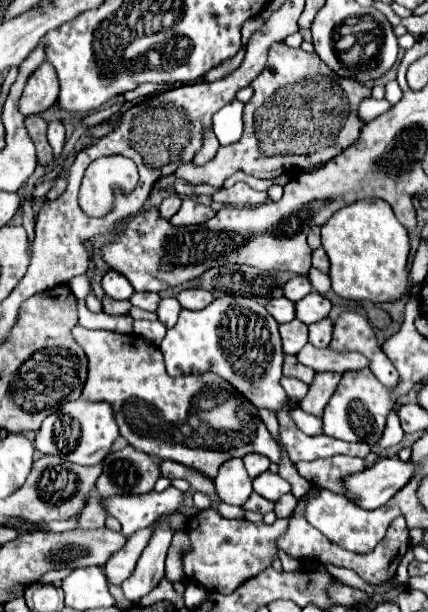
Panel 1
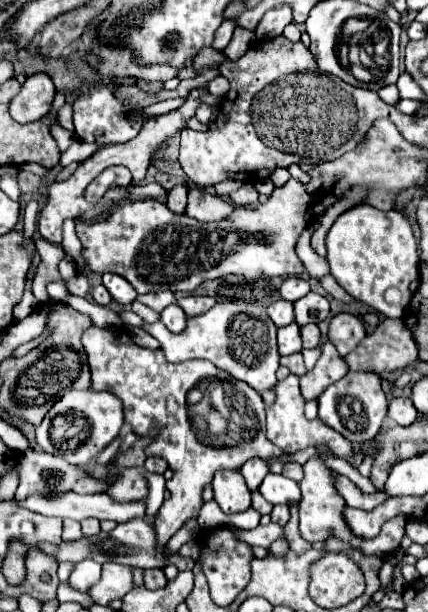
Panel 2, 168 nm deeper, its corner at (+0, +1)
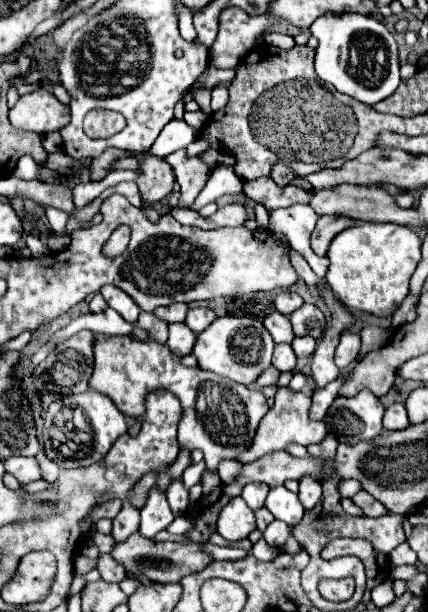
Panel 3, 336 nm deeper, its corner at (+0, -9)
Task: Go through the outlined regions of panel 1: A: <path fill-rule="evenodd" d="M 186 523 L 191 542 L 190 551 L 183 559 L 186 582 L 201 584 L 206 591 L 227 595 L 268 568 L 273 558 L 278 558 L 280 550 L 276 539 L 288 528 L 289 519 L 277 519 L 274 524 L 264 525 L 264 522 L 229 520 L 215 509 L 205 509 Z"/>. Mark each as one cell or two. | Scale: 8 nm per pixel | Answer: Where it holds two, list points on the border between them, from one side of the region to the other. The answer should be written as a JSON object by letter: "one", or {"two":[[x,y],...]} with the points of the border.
{"A":"one"}

